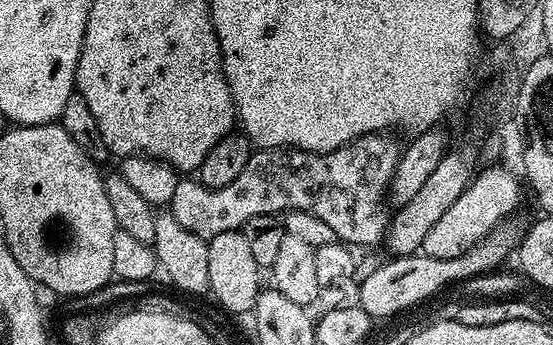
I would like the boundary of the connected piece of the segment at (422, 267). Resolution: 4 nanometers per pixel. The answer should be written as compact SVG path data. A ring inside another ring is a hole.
M511 223L500 224L489 235L483 237L481 242L473 245L468 252L452 260L438 260L426 254L396 256L388 259L388 264L373 269L364 278L363 285L359 288L357 304L372 318L395 316L402 308L411 308L414 304L429 299L434 292L441 291L447 283L450 285L452 282L469 279L471 276L494 273L510 256L512 259L520 240L523 239L524 229Z

